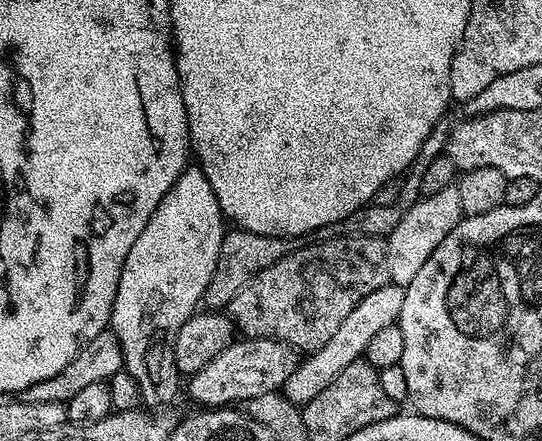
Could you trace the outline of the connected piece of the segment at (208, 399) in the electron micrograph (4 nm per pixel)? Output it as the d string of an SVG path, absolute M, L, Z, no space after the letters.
M240 338L223 348L202 370L191 373L186 384L186 392L200 403L215 410L231 405L232 400L243 402L254 398L258 394L274 392L284 387L288 373L294 367L293 349L279 340L271 338Z

